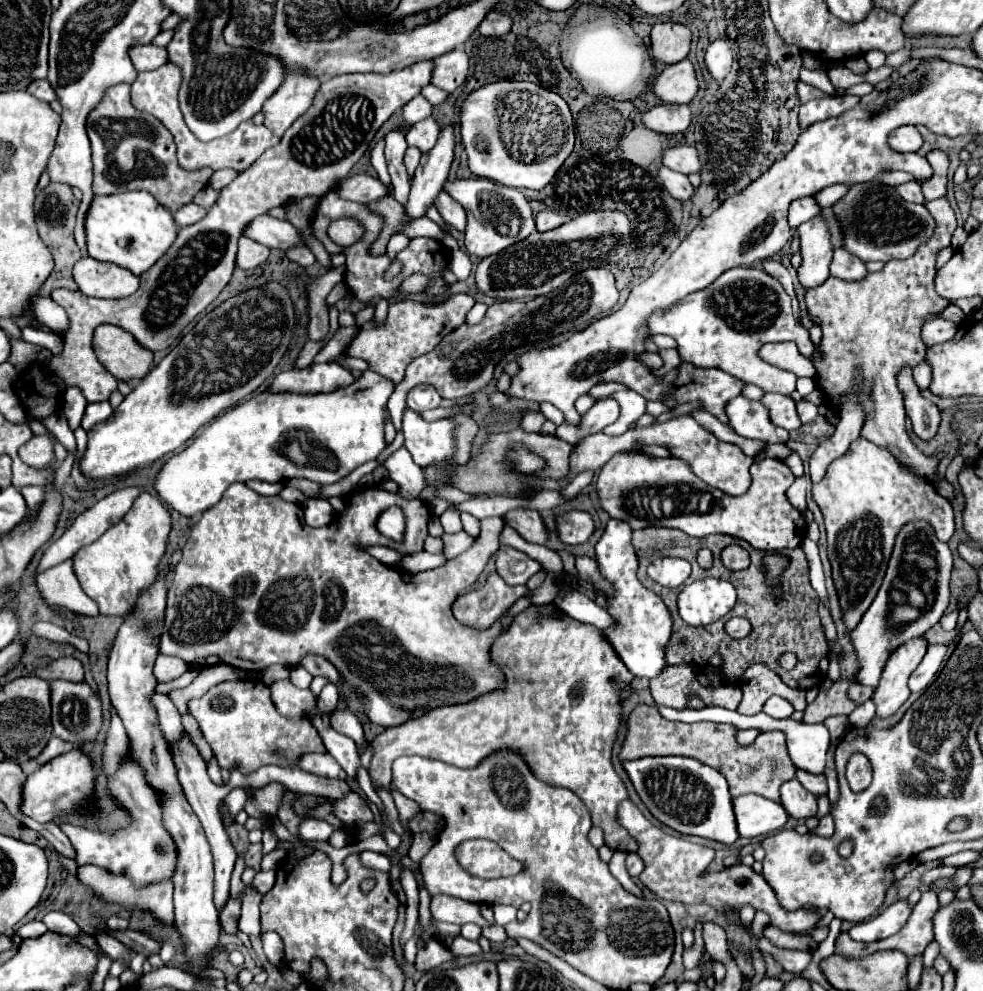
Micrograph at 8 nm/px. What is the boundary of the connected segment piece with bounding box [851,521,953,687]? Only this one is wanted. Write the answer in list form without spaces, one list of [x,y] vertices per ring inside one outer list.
[[[915,521],[899,531],[883,585],[861,623],[851,633],[851,643],[859,663],[855,671],[855,681],[859,685],[877,687],[891,653],[907,641],[923,637],[933,625],[939,623],[949,605],[951,565],[953,557],[947,543],[935,539],[935,533],[927,523]]]

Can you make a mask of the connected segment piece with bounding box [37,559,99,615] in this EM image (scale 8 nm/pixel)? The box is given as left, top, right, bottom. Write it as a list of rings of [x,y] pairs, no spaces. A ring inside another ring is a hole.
[[[73,559],[63,561],[63,565],[49,567],[43,575],[39,575],[39,591],[43,599],[51,605],[63,605],[75,613],[83,615],[99,615],[97,605],[83,593],[79,579],[73,571]]]

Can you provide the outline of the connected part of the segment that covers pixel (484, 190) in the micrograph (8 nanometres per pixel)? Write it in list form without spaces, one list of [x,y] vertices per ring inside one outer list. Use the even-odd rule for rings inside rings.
[[[455,179],[455,181],[445,181],[443,191],[449,193],[455,201],[463,205],[467,211],[467,231],[465,231],[465,247],[469,255],[475,255],[479,259],[495,255],[513,243],[519,243],[527,235],[535,231],[535,221],[531,207],[523,193],[519,189],[511,189],[505,185],[499,185],[489,179]],[[495,219],[497,229],[495,229]]]

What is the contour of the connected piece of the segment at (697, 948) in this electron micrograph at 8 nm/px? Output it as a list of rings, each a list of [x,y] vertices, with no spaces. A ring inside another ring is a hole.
[[[697,921],[697,925],[695,925],[693,933],[695,933],[695,945],[693,945],[693,949],[687,949],[687,951],[683,953],[683,963],[685,963],[685,969],[693,969],[693,967],[697,967],[697,961],[699,961],[699,957],[701,957],[701,951],[703,951],[701,921]]]

